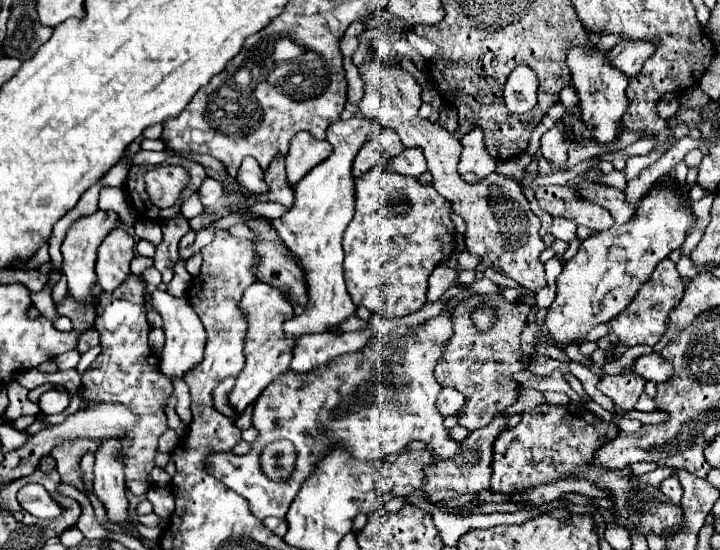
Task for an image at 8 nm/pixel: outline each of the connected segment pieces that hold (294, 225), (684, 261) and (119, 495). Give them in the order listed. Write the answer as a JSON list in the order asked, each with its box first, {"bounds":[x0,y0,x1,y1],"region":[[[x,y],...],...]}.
[{"bounds":[273,120,377,336],"region":[[[339,120],[327,132],[327,142],[333,146],[333,152],[327,160],[317,164],[297,186],[295,202],[291,210],[273,220],[273,228],[283,238],[283,242],[293,252],[305,272],[307,284],[307,306],[301,316],[283,324],[285,336],[303,336],[331,332],[341,334],[339,324],[355,314],[357,306],[351,302],[343,280],[343,248],[341,236],[347,224],[353,218],[353,198],[355,198],[355,180],[351,176],[351,164],[357,156],[361,144],[367,142],[369,134],[377,132],[377,124],[371,120]]]},{"bounds":[677,256,699,280],"region":[[[681,256],[681,260],[677,262],[677,270],[679,270],[679,274],[683,276],[683,278],[689,278],[689,280],[693,279],[695,274],[698,274],[699,270],[695,268],[695,264],[689,260],[689,256]]]},{"bounds":[93,440,135,524],"region":[[[105,440],[103,446],[97,450],[95,454],[95,478],[93,478],[93,490],[95,490],[95,496],[103,502],[103,508],[107,512],[107,522],[111,524],[133,524],[135,520],[129,516],[127,508],[129,508],[129,500],[125,496],[125,474],[123,474],[123,464],[117,462],[119,458],[119,440]]]}]

